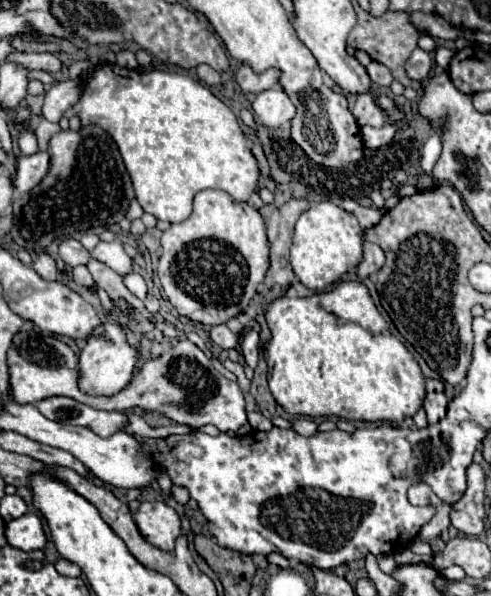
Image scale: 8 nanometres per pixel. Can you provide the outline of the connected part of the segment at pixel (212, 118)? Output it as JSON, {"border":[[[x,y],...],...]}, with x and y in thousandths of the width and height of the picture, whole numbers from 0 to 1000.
{"border":[[[224,106],[200,109],[187,129],[167,143],[163,169],[130,190],[134,200],[151,193],[163,196],[167,210],[200,210],[204,216],[216,216],[224,230],[232,230],[257,287],[265,290],[281,341],[318,367],[346,374],[375,371],[391,357],[395,327],[411,317],[460,320],[481,337],[505,337],[509,324],[521,320],[530,300],[525,273],[501,243],[481,193],[420,143],[391,133],[387,126],[318,116],[253,116]]]}

